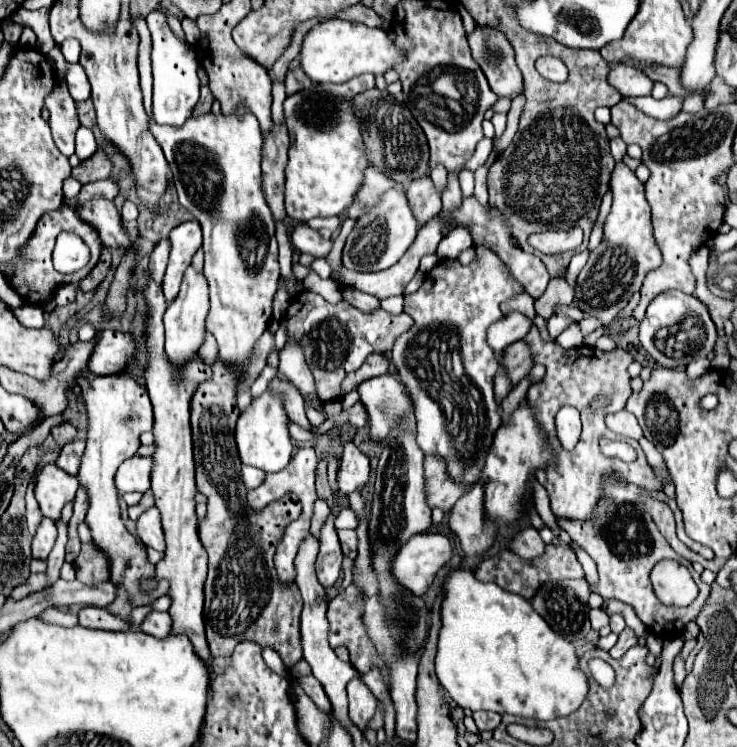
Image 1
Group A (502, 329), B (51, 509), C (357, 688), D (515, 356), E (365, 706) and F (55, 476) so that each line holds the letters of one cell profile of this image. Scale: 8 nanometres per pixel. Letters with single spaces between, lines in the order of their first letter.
A
B F
C E
D

